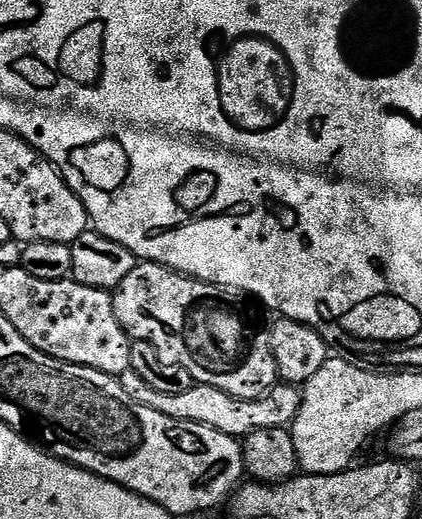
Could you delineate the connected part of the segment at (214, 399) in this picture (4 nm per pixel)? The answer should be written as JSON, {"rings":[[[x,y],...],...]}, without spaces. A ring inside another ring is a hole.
{"rings":[[[132,371],[122,377],[122,381],[136,400],[153,401],[154,407],[159,408],[161,414],[169,414],[169,418],[174,420],[201,422],[205,426],[213,426],[213,430],[221,430],[236,438],[242,438],[257,430],[287,428],[295,420],[299,407],[303,405],[302,391],[296,385],[286,382],[276,384],[266,396],[256,400],[242,400],[233,398],[225,394],[225,390],[219,390],[208,384],[194,384],[189,390],[185,390],[185,394],[156,393],[137,373]]]}

